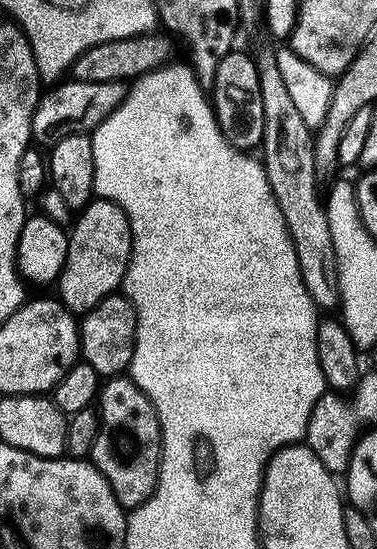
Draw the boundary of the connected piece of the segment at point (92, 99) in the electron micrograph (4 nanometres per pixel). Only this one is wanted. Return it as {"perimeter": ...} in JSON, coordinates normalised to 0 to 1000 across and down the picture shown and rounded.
{"perimeter":[[[183,144],[180,153],[159,153],[141,168],[119,166],[95,195],[85,224],[85,253],[109,271],[133,273],[149,257],[188,248],[241,244],[324,193],[342,162],[313,149],[207,149]]]}

